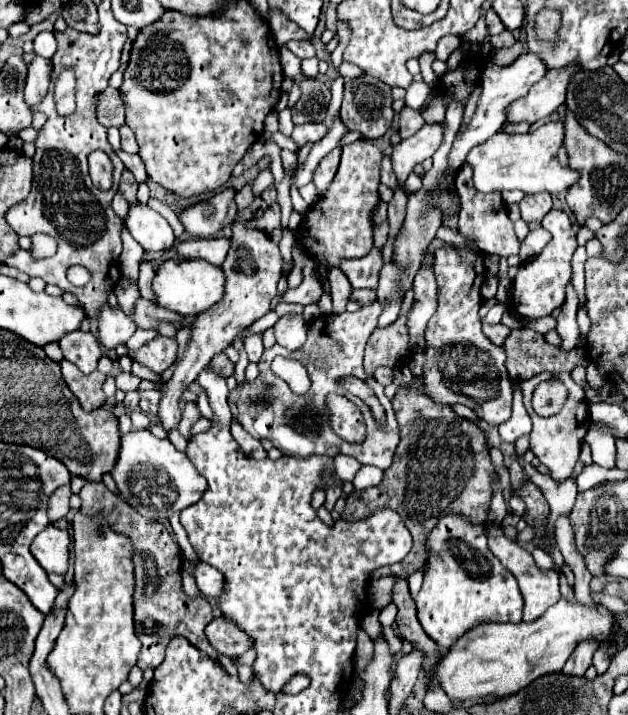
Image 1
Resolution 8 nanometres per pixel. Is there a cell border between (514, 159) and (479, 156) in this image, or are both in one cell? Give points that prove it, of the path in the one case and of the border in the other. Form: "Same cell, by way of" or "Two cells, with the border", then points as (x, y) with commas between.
Same cell, by way of (497, 153)

